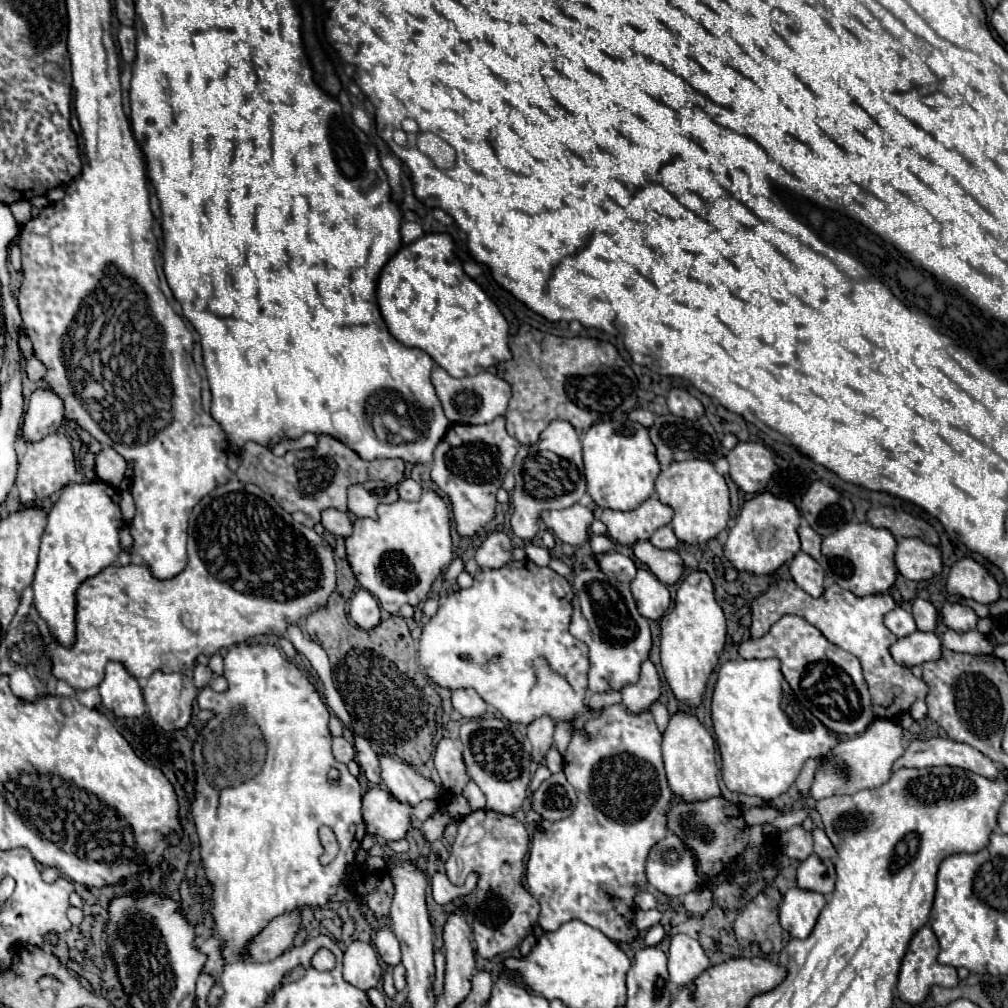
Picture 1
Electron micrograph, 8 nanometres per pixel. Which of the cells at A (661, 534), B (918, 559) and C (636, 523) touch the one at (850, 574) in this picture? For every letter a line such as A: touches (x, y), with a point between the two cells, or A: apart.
A: apart
B: touches (894, 555)
C: apart

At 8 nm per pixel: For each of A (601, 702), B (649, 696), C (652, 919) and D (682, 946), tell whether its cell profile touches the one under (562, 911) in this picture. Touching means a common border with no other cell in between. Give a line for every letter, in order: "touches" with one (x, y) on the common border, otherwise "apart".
A: touches (605, 708)
B: touches (629, 712)
C: touches (635, 925)
D: apart

